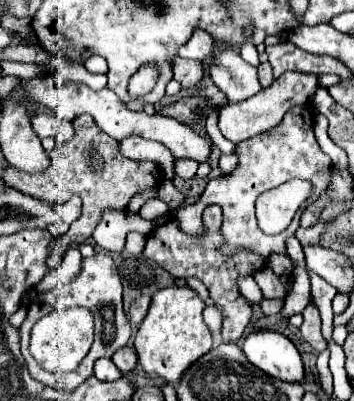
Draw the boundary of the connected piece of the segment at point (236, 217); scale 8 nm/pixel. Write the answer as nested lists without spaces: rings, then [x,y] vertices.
[[[308,104],[306,106],[292,106],[278,126],[274,126],[272,130],[268,130],[264,134],[258,134],[254,138],[248,138],[248,140],[236,144],[234,152],[238,156],[238,166],[230,174],[224,174],[220,178],[212,178],[206,184],[204,194],[192,206],[178,208],[172,214],[172,218],[178,222],[178,228],[186,234],[202,236],[206,232],[204,222],[202,222],[204,208],[210,204],[220,204],[224,210],[224,224],[220,228],[224,242],[220,246],[220,252],[224,256],[236,256],[242,250],[248,250],[256,256],[262,256],[264,260],[268,260],[272,254],[286,254],[286,240],[294,236],[294,232],[298,230],[300,224],[292,222],[282,232],[282,236],[266,236],[256,224],[254,202],[262,192],[276,188],[292,178],[304,178],[314,184],[312,202],[316,202],[330,188],[332,160],[320,150],[320,146],[314,138],[312,126],[314,126],[314,112],[310,110],[310,106]]]

